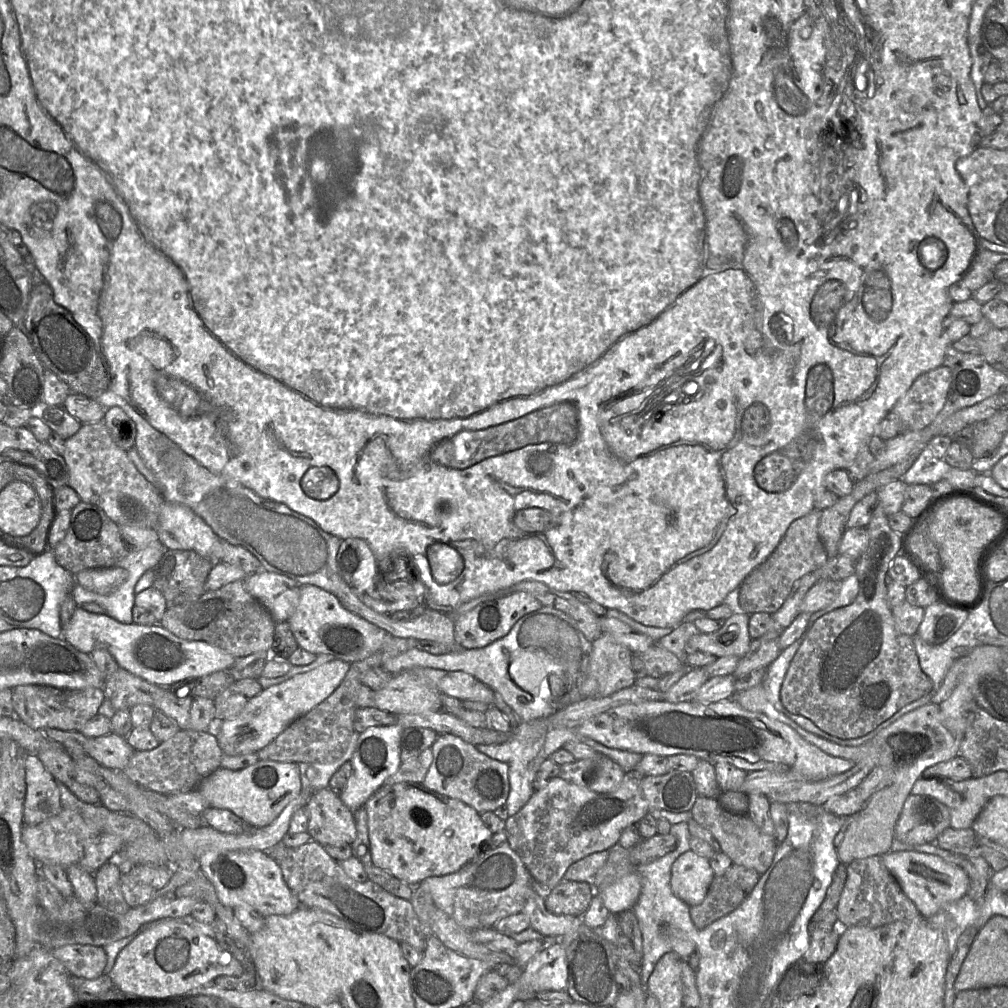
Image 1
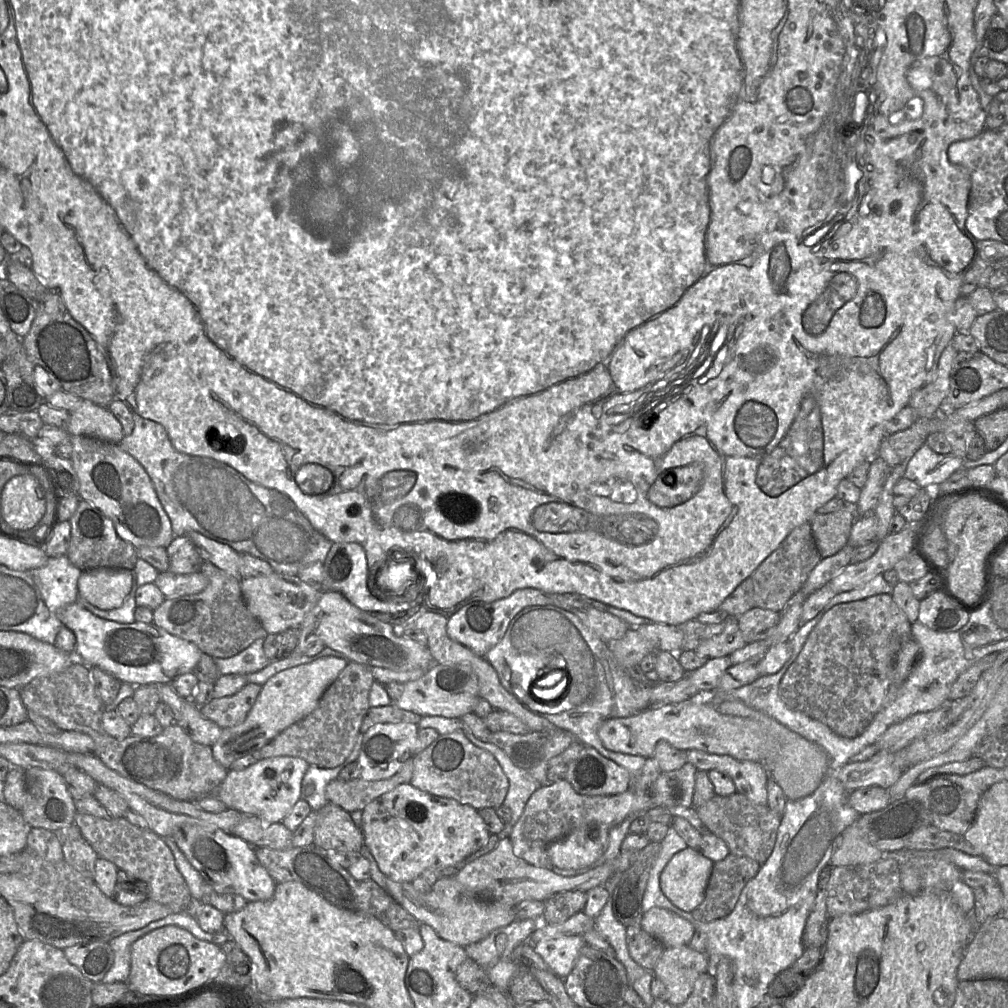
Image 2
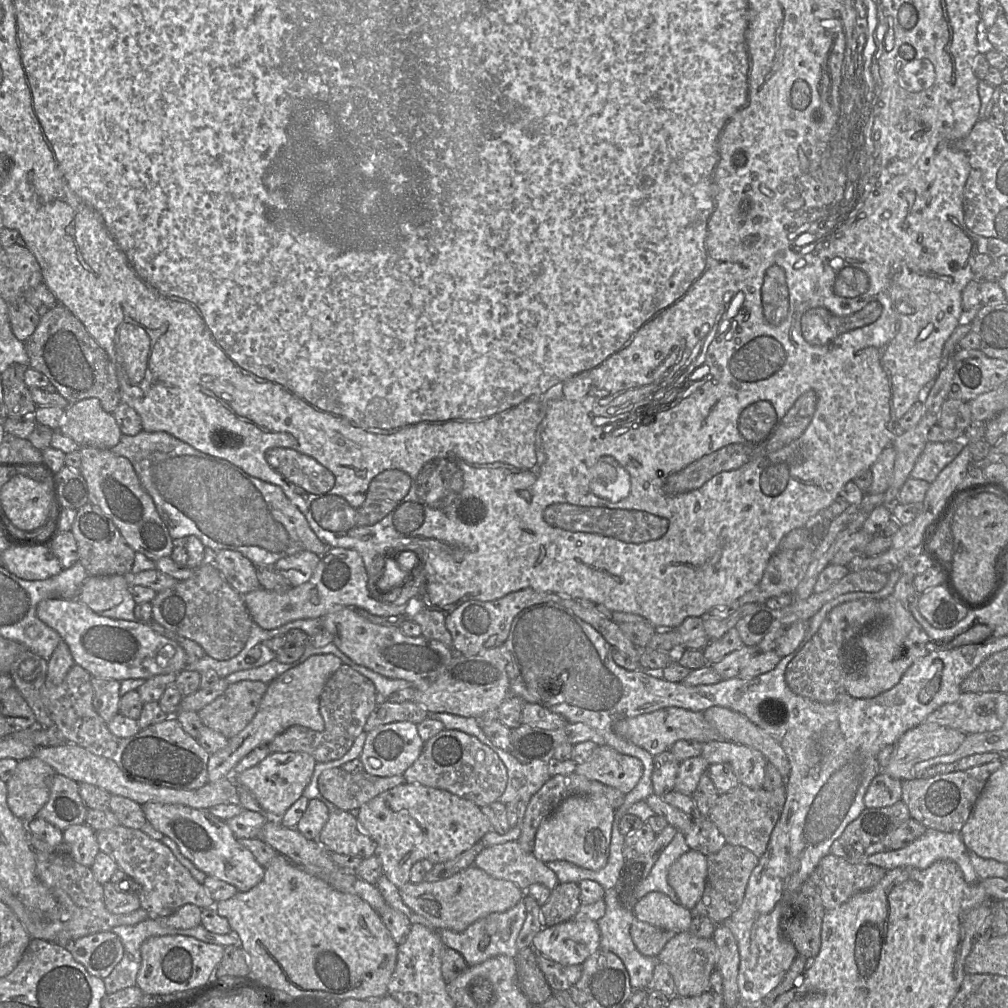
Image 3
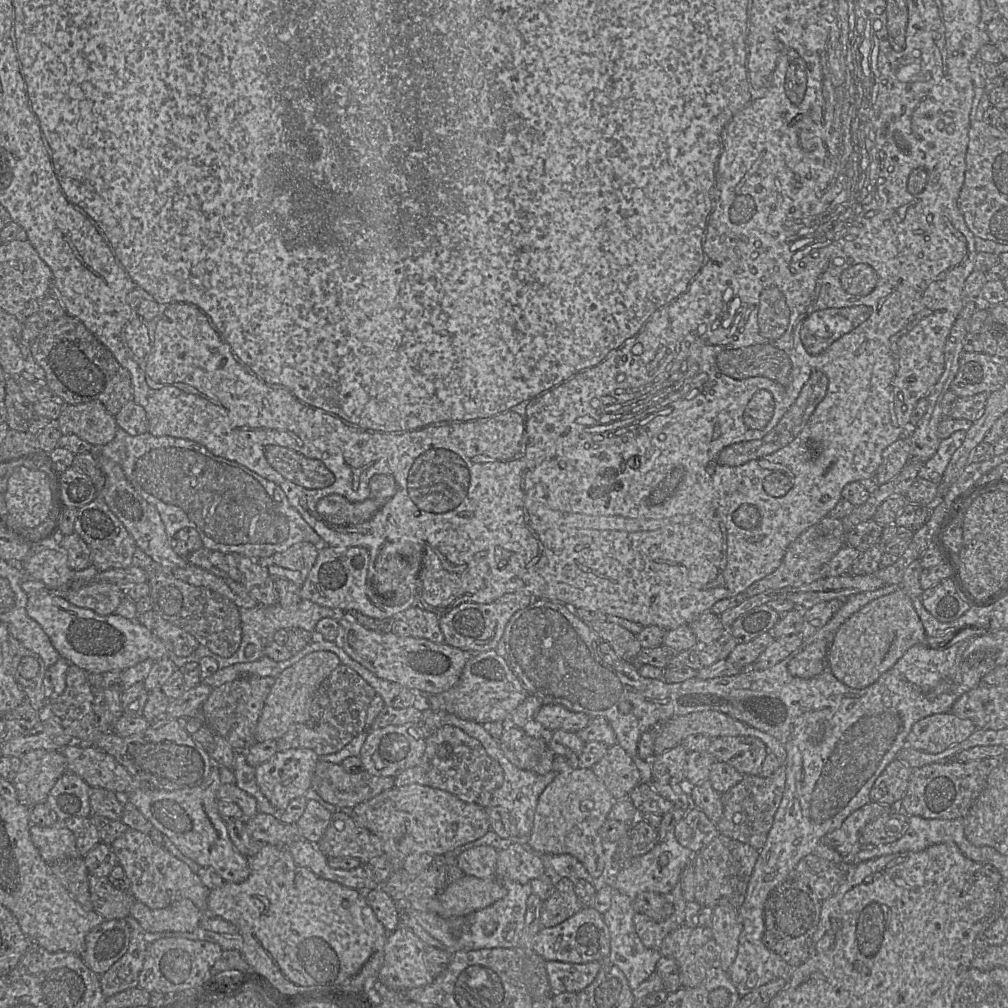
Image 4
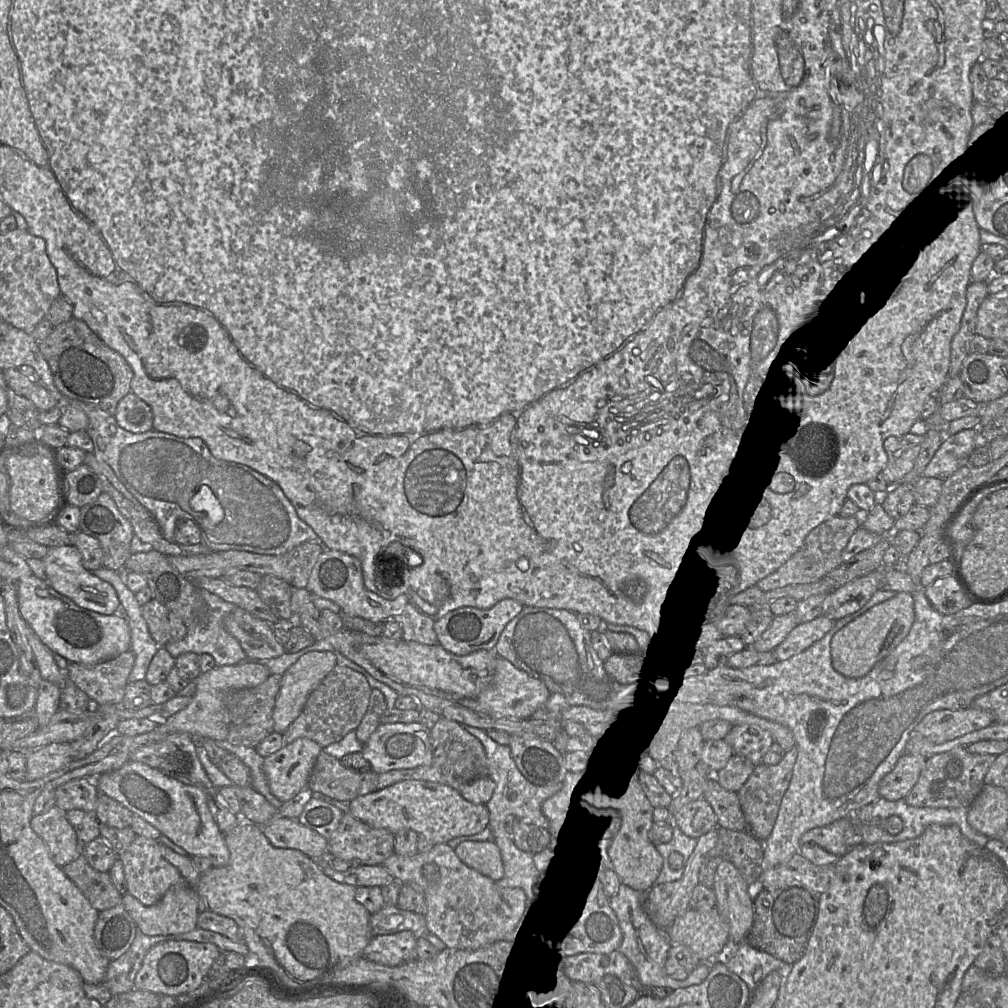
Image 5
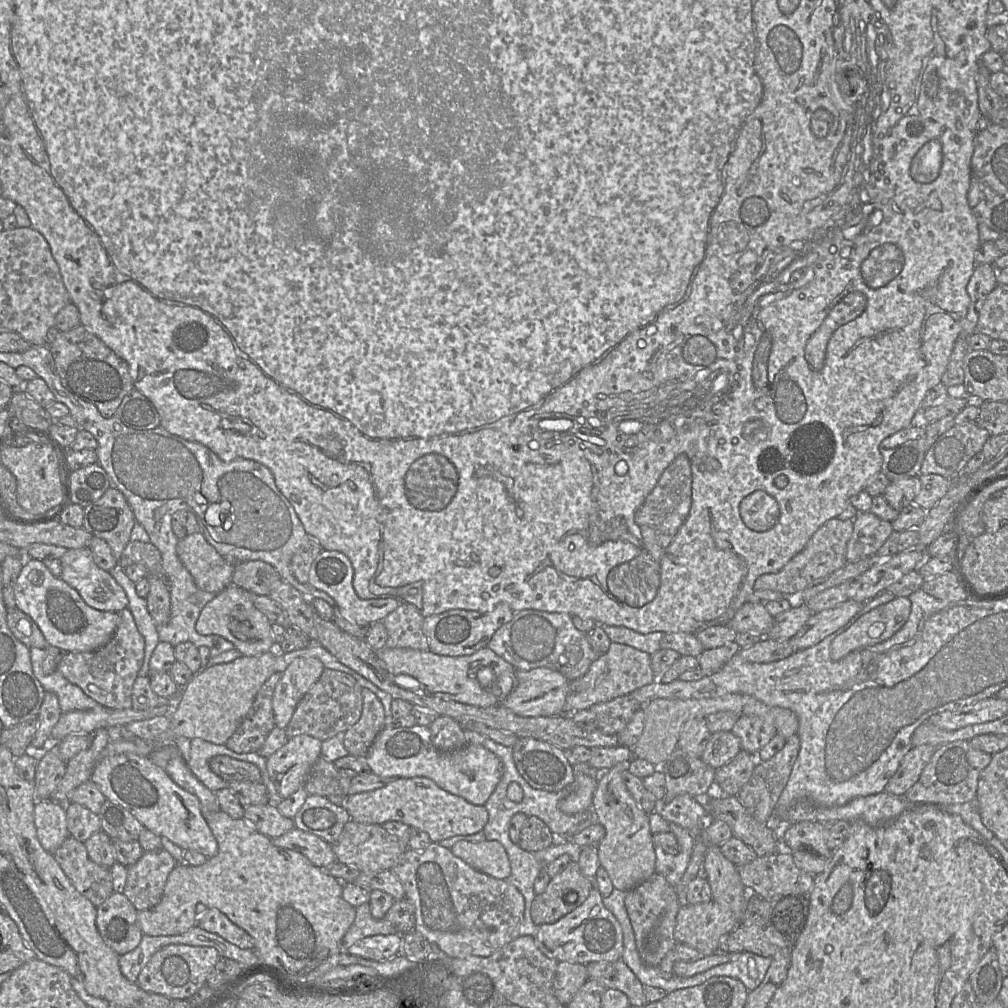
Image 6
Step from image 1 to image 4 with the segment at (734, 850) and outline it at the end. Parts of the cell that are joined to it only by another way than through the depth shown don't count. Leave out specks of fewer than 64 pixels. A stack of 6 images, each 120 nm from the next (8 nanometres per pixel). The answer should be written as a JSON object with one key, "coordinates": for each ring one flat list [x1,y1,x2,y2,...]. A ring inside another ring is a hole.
{"coordinates":[[785,764,769,777,745,775,743,780,722,794,723,814,717,828,720,834,761,850,773,826,775,814,782,801,786,785]]}

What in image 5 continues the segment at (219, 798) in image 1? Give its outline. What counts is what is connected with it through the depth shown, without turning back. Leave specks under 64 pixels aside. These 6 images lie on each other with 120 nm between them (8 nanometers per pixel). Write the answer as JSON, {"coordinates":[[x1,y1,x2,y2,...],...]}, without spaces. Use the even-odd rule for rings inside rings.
{"coordinates":[[298,738,264,758,263,772,271,793,282,803,307,788,322,747,308,738]]}

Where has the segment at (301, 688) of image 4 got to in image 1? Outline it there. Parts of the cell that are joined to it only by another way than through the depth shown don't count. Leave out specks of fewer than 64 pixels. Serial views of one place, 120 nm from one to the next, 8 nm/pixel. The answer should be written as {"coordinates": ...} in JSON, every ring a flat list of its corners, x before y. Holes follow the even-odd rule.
{"coordinates":[[334,659,305,673,263,689,250,699,243,710,232,719,227,719,212,728,217,742,225,755,236,756,257,753,271,743,294,720,305,715,330,696,340,685,350,668,350,663]]}

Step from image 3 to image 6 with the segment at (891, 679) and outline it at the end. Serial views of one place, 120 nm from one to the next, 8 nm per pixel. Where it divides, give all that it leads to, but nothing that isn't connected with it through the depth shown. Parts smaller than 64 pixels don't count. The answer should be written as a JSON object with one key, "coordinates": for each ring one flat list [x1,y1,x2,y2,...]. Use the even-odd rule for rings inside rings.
{"coordinates":[[895,597,866,613,833,640,832,659,840,660,853,651,888,640,907,622,911,608,909,597]]}

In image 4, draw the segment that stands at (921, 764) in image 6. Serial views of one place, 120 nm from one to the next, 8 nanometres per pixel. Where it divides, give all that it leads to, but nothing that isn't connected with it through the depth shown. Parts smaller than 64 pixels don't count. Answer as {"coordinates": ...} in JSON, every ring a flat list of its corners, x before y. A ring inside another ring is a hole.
{"coordinates":[[893,760,875,781,870,792,871,800,888,805,901,802,908,789,912,771,903,761]]}

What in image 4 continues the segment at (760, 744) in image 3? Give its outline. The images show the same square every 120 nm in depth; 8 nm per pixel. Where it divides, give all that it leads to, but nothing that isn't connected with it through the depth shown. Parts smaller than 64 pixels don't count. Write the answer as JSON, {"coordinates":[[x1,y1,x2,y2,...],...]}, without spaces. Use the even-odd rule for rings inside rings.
{"coordinates":[[705,710,684,716,676,716,661,724,656,728,654,756,662,755,664,752,680,745,688,736,694,734,704,734,713,739,724,736,754,736,764,742,768,751,777,756,781,765,784,765,787,760,785,747,775,737,716,710]]}

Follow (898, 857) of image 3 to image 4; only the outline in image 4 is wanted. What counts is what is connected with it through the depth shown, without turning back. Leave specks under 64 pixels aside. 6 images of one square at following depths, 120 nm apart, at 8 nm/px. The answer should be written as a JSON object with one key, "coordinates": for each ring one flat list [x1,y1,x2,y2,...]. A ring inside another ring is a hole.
{"coordinates":[[908,816,909,828,906,833,897,841,884,845,864,845,855,856,855,862,865,862,881,856,894,854,898,852,919,852,927,847,940,843,954,843,961,852,969,859,975,862,983,862,984,855,981,847,973,845,964,833,964,818,953,820,944,819,926,819,920,816]]}

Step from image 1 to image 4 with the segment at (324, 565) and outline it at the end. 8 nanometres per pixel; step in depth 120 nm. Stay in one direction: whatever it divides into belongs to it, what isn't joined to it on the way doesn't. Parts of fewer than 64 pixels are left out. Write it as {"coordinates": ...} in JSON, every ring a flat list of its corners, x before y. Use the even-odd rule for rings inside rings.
{"coordinates":[[118,426,114,439,95,449,119,464,135,491,156,507,170,538,182,528,194,528,202,539,203,547,227,554,237,553,255,561,284,552,298,543,311,543,318,548,322,545,320,536,289,504,280,486,238,462,212,454,198,442,173,436,155,436,149,431,130,435]]}

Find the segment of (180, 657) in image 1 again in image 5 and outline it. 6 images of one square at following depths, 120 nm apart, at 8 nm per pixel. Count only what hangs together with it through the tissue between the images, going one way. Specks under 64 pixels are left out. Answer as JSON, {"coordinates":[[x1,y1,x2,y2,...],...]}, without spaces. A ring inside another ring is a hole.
{"coordinates":[[34,574,17,583,17,595,20,614,31,630,53,653,58,653,70,663,93,666,131,649,131,631,128,621,115,614,103,615,79,607,71,599,54,590,47,581]]}

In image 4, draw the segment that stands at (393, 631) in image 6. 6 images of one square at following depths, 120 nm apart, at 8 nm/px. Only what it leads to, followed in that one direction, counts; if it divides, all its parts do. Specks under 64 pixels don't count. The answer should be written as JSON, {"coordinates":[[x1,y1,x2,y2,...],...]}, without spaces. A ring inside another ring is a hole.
{"coordinates":[[411,606,401,616,409,625,411,636,430,640,436,644,444,643,444,636,439,626,440,617,419,606]]}

